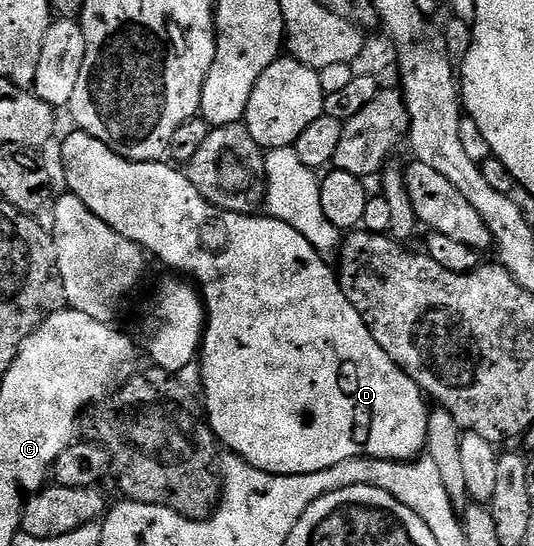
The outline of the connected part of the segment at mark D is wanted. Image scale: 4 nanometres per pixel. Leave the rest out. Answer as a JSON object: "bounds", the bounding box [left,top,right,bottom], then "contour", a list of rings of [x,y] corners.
{"bounds":[62,129,431,475],"contour":[[[77,129],[71,130],[71,135],[67,137],[62,143],[62,171],[66,174],[66,183],[69,194],[74,195],[80,201],[84,201],[84,205],[88,205],[88,209],[92,209],[92,213],[96,213],[96,217],[100,217],[100,221],[104,221],[112,229],[116,229],[116,233],[120,233],[124,237],[128,237],[137,243],[139,247],[145,249],[151,256],[155,255],[160,262],[166,267],[171,267],[171,272],[181,273],[186,277],[198,278],[196,280],[197,286],[200,288],[201,296],[205,302],[205,334],[202,336],[202,344],[200,350],[200,366],[202,369],[202,390],[201,394],[204,397],[204,410],[206,418],[210,424],[210,428],[214,431],[214,437],[219,444],[227,452],[239,455],[242,459],[251,463],[252,466],[258,469],[264,469],[273,475],[303,475],[304,473],[316,473],[320,469],[328,469],[332,465],[340,465],[340,461],[348,461],[349,459],[397,459],[399,461],[413,461],[423,454],[426,450],[426,438],[428,437],[428,417],[431,413],[431,408],[426,407],[428,404],[427,396],[424,394],[421,387],[416,385],[416,381],[412,381],[410,375],[405,375],[395,363],[390,360],[388,353],[384,353],[384,349],[380,349],[380,345],[372,337],[372,333],[368,329],[368,325],[360,317],[360,313],[350,304],[348,297],[343,293],[342,286],[338,283],[338,277],[333,266],[330,267],[327,260],[317,251],[296,229],[292,229],[292,225],[288,225],[279,219],[270,218],[266,213],[251,213],[242,215],[238,211],[225,211],[223,207],[216,206],[215,203],[209,203],[206,198],[201,195],[196,189],[196,185],[192,185],[192,181],[188,178],[185,170],[179,169],[177,166],[171,165],[166,161],[159,161],[157,163],[137,163],[131,159],[120,157],[108,145],[104,145],[104,141],[100,141],[96,137],[89,135],[87,131],[80,131]]]}

